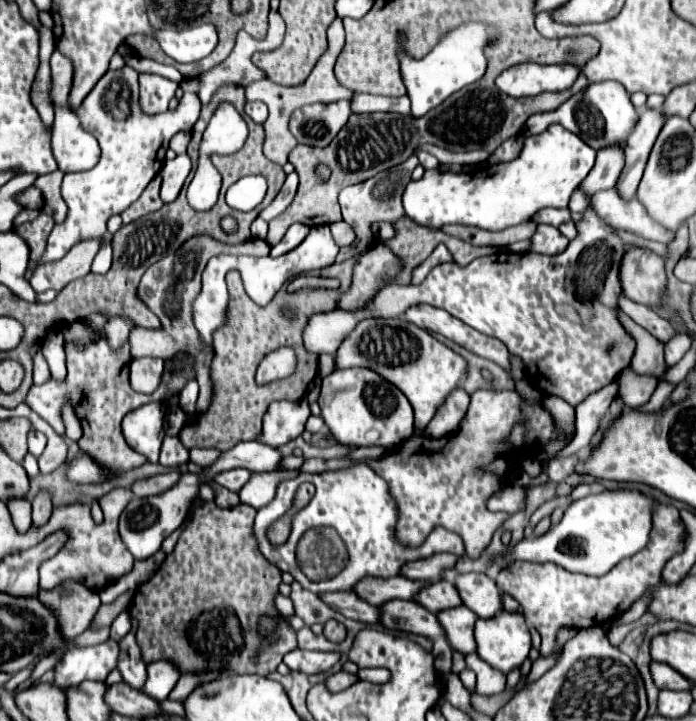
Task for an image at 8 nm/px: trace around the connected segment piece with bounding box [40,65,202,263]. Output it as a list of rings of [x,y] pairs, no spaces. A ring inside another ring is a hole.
[[[128,65],[116,71],[106,71],[76,111],[82,129],[92,133],[100,143],[100,161],[90,171],[64,175],[62,197],[68,205],[68,217],[64,223],[52,229],[40,263],[64,257],[72,245],[84,239],[104,237],[106,221],[112,215],[128,209],[128,205],[140,197],[150,179],[162,169],[170,137],[178,131],[190,131],[200,117],[200,107],[200,99],[186,91],[174,111],[168,109],[164,113],[146,115],[138,101],[138,73]]]

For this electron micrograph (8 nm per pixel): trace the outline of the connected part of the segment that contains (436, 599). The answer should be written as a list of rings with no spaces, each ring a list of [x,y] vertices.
[[[440,579],[436,583],[428,583],[424,585],[416,597],[416,603],[420,603],[422,607],[430,609],[432,613],[438,613],[442,609],[450,609],[450,607],[458,607],[462,605],[460,595],[456,593],[456,587],[452,583],[452,579]]]

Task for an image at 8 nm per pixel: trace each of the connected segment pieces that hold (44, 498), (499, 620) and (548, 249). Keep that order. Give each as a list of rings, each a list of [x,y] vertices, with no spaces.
[[[40,491],[38,495],[34,495],[32,499],[32,523],[36,527],[46,525],[46,521],[50,519],[54,505],[52,505],[52,495],[48,491]]]
[[[500,609],[500,613],[496,613],[496,617],[492,619],[478,619],[474,627],[474,639],[478,655],[494,669],[504,673],[510,673],[514,667],[520,667],[530,651],[530,631],[520,611],[510,613],[506,609]]]
[[[538,225],[536,235],[532,237],[532,251],[544,255],[558,255],[568,247],[568,239],[552,225]]]

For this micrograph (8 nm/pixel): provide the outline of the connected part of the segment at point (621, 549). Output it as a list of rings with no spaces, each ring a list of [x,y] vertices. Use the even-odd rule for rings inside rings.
[[[610,489],[598,495],[572,501],[562,521],[540,537],[522,539],[508,555],[496,559],[496,569],[508,567],[514,561],[556,563],[568,571],[584,575],[604,575],[622,559],[632,557],[646,547],[652,531],[652,511],[656,507],[654,497],[636,489]]]

